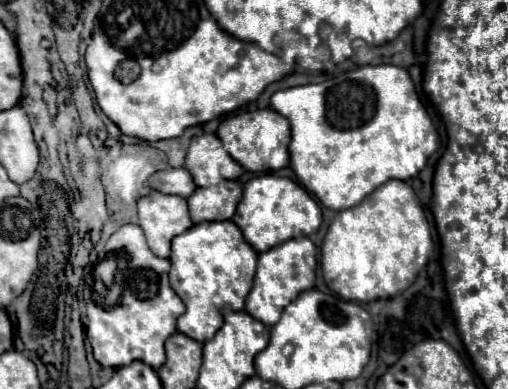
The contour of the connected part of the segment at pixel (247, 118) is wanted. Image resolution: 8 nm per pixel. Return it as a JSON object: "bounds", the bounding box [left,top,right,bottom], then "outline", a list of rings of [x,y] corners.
{"bounds":[203,108,291,172],"outline":[[[263,108],[263,110],[255,110],[255,112],[241,112],[241,114],[235,114],[235,116],[229,116],[229,118],[225,118],[225,120],[221,120],[221,124],[219,124],[219,128],[217,128],[216,133],[203,133],[203,134],[215,134],[215,136],[219,136],[221,138],[221,142],[223,142],[223,146],[225,146],[225,150],[231,154],[231,158],[235,158],[245,170],[249,170],[249,172],[273,172],[273,170],[281,170],[281,168],[285,168],[287,164],[289,164],[289,150],[287,150],[287,146],[289,146],[289,142],[291,142],[291,128],[289,128],[289,122],[287,122],[287,118],[283,118],[279,112],[275,112],[273,108]]]}

